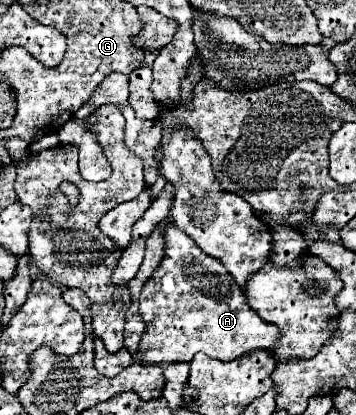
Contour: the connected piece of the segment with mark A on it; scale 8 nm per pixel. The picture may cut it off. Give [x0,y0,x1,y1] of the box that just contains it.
[139,225,281,363]

